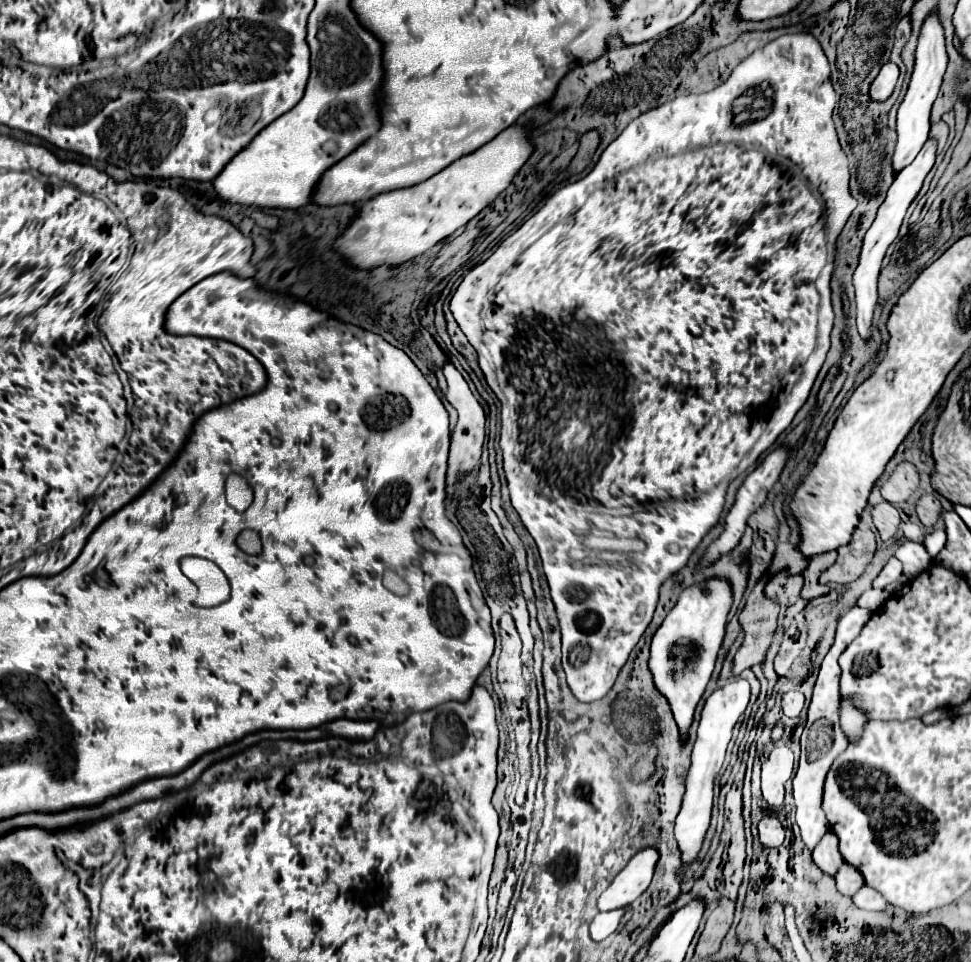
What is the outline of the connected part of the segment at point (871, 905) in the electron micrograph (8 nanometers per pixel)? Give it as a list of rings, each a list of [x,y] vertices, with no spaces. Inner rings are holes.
[[[863,885],[859,889],[859,893],[853,897],[853,901],[855,901],[857,907],[868,911],[881,911],[888,905],[882,895],[879,895],[875,889],[871,889],[867,885]]]

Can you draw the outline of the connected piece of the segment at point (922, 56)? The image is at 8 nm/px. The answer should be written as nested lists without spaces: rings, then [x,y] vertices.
[[[931,15],[923,23],[919,45],[915,51],[915,71],[913,71],[907,95],[905,95],[903,103],[899,105],[899,113],[897,113],[897,145],[895,145],[895,151],[891,157],[895,173],[905,169],[917,157],[923,143],[929,139],[929,113],[931,113],[931,105],[939,93],[945,67],[947,67],[947,53],[945,53],[943,27],[941,27],[939,19],[935,15]]]

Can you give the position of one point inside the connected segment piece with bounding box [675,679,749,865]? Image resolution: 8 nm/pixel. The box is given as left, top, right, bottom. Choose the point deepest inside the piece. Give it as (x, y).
(723, 707)

